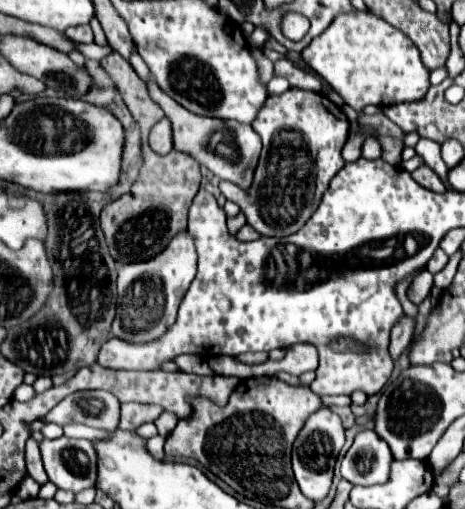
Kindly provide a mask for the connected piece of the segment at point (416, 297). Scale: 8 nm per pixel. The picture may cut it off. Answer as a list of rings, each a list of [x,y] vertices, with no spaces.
[[[422,270],[410,284],[408,288],[408,298],[414,302],[414,304],[422,304],[422,300],[430,294],[434,286],[434,276],[428,272],[428,270]]]

